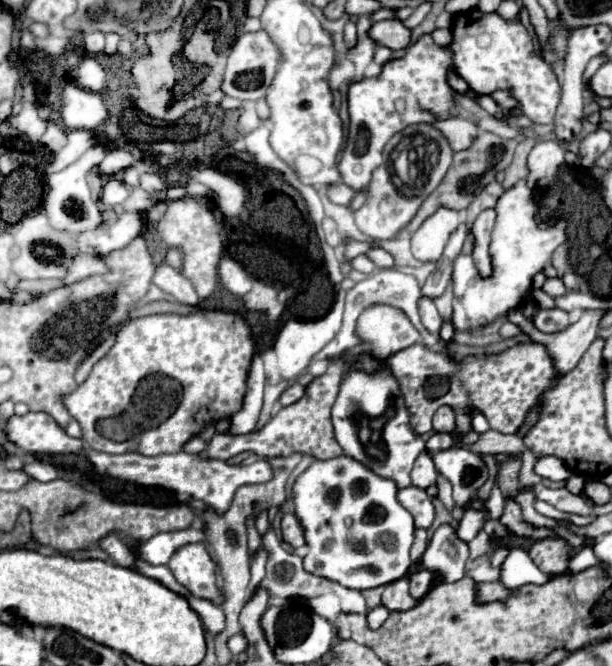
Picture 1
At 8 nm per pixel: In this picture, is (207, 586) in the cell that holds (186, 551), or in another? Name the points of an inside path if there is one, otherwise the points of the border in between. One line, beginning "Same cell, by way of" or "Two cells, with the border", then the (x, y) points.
Same cell, by way of (193, 571)

